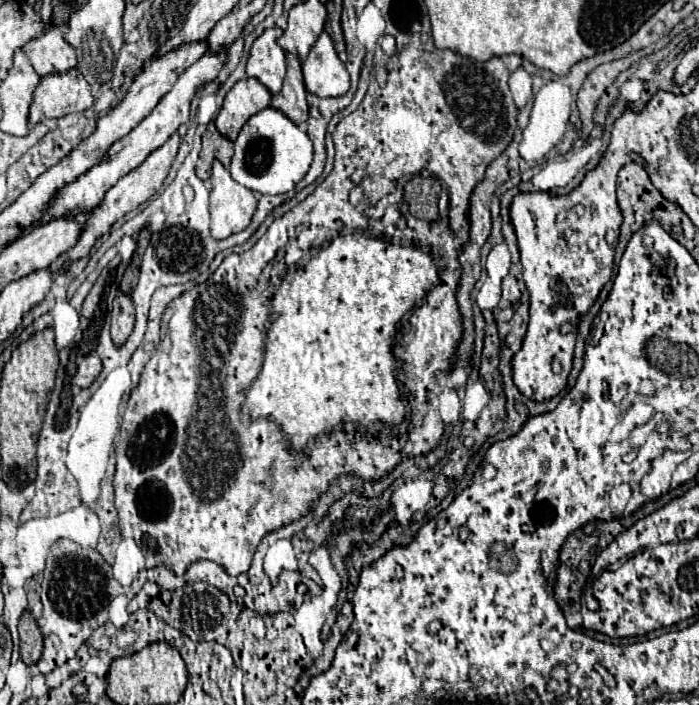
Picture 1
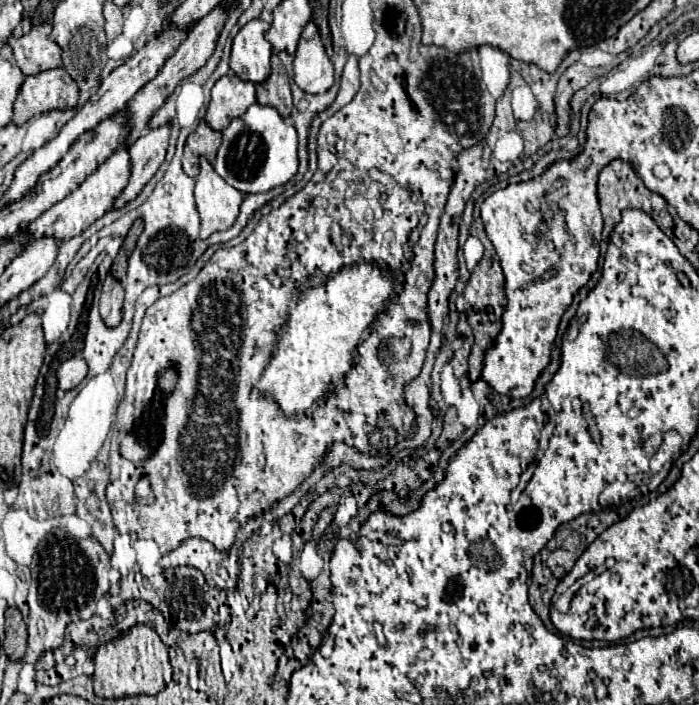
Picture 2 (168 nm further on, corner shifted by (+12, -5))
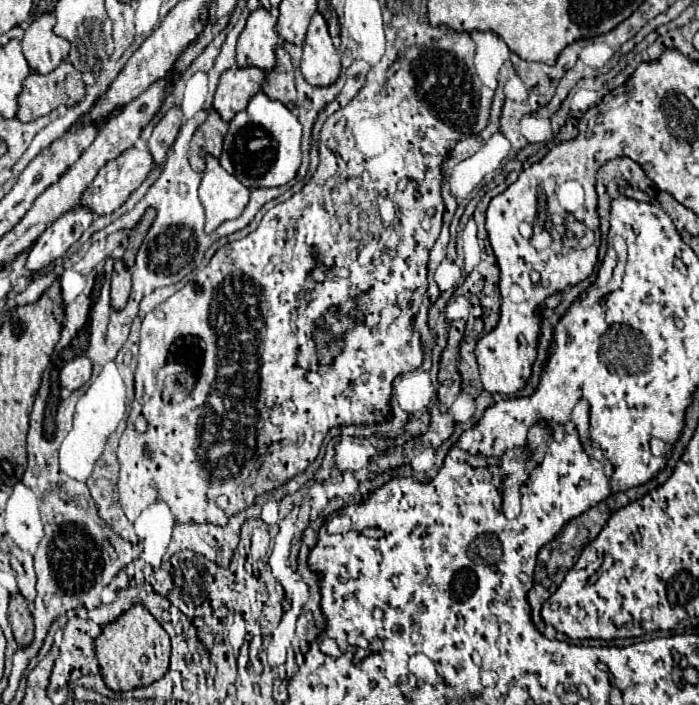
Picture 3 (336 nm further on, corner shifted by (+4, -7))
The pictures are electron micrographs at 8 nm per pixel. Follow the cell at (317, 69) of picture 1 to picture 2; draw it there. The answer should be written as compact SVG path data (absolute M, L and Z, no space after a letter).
M309 22L301 32L299 46L295 52L293 78L295 84L309 94L327 92L333 86L333 64L325 54L319 30L313 22Z

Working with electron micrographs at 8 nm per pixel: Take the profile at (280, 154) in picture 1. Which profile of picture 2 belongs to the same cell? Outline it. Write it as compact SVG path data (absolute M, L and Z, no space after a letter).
M251 104L247 112L239 118L233 118L231 124L223 130L223 142L217 150L217 160L213 164L215 172L233 188L241 190L243 194L251 192L267 192L275 186L289 182L297 174L297 132L291 124L287 124L281 114L271 106Z

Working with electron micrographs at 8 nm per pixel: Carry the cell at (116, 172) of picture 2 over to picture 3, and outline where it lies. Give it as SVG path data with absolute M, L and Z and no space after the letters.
M129 148L119 158L109 160L99 170L99 174L95 176L95 180L89 184L89 190L85 190L85 194L81 196L79 206L89 206L89 210L93 210L93 214L97 214L97 216L113 214L117 208L121 208L127 202L129 194L143 184L143 180L149 176L151 170L153 170L153 158L151 158L149 150Z

